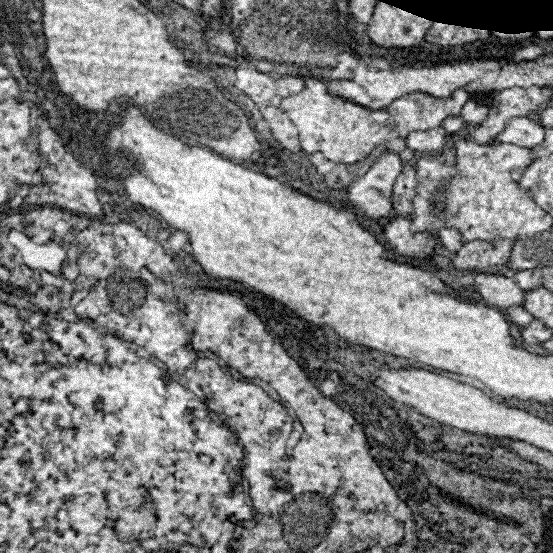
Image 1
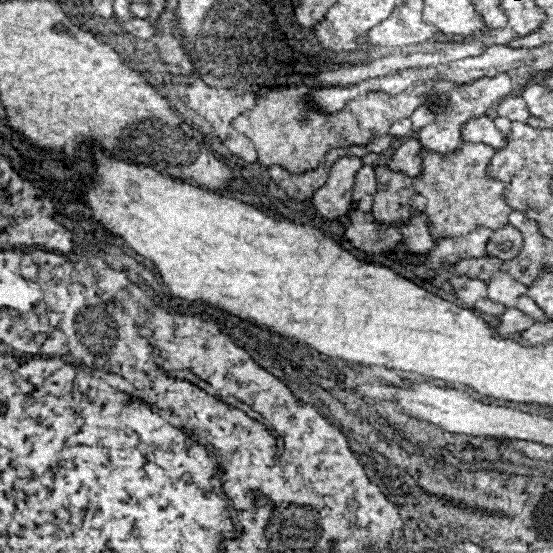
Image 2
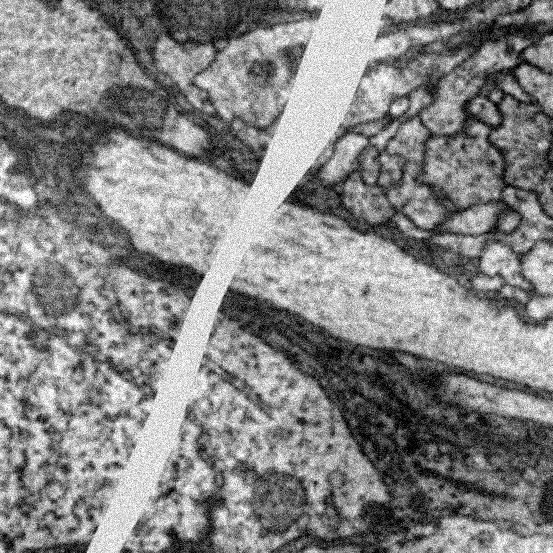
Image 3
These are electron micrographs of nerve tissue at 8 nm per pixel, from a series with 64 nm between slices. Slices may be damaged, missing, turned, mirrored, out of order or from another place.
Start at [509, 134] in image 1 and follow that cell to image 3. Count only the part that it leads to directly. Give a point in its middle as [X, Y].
[481, 107]

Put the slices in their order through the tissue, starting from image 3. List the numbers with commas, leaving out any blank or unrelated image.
3, 2, 1

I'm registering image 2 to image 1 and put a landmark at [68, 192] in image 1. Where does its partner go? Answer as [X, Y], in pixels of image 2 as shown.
[29, 228]

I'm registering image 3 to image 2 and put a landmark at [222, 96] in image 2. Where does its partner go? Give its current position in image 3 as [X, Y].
[183, 52]

